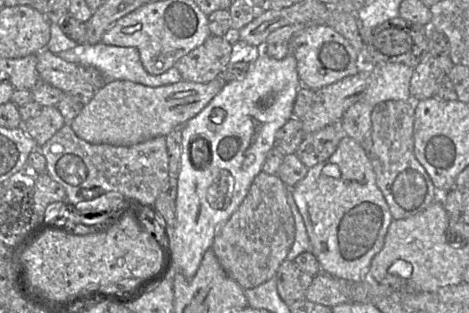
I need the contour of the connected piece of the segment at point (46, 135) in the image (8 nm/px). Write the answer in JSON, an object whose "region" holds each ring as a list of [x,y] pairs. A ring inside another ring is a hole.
{"region":[[[56,106],[42,107],[38,115],[23,122],[28,136],[35,140],[37,148],[43,146],[62,126],[64,118]]]}

